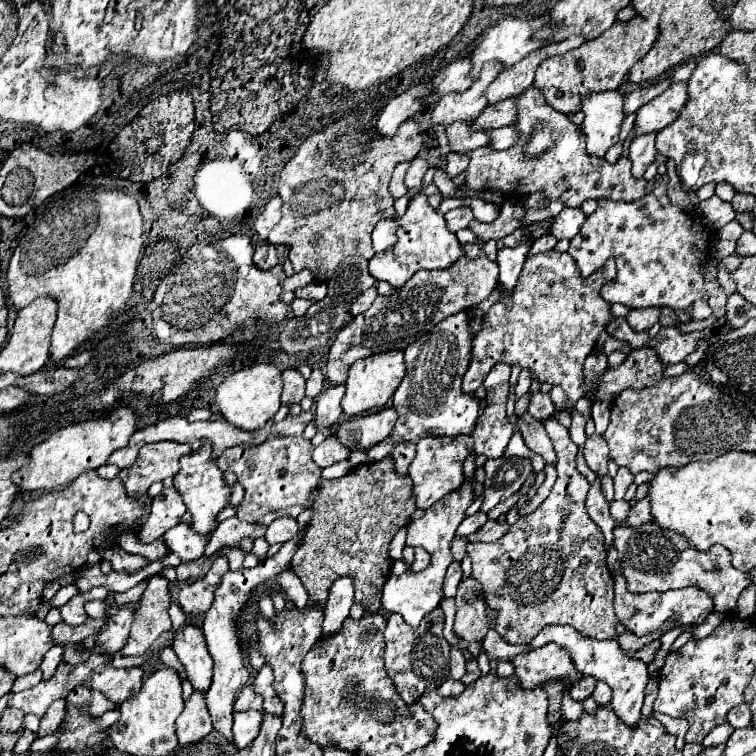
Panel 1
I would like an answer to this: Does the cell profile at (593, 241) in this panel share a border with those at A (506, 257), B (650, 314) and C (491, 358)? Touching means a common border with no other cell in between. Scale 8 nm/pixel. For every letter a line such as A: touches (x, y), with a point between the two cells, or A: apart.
A: apart
B: touches (647, 307)
C: touches (597, 270)

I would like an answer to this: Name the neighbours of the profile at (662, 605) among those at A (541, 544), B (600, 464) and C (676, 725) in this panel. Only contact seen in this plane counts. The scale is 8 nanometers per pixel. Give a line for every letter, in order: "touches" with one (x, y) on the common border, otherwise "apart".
A: touches (613, 601)
B: apart
C: apart

